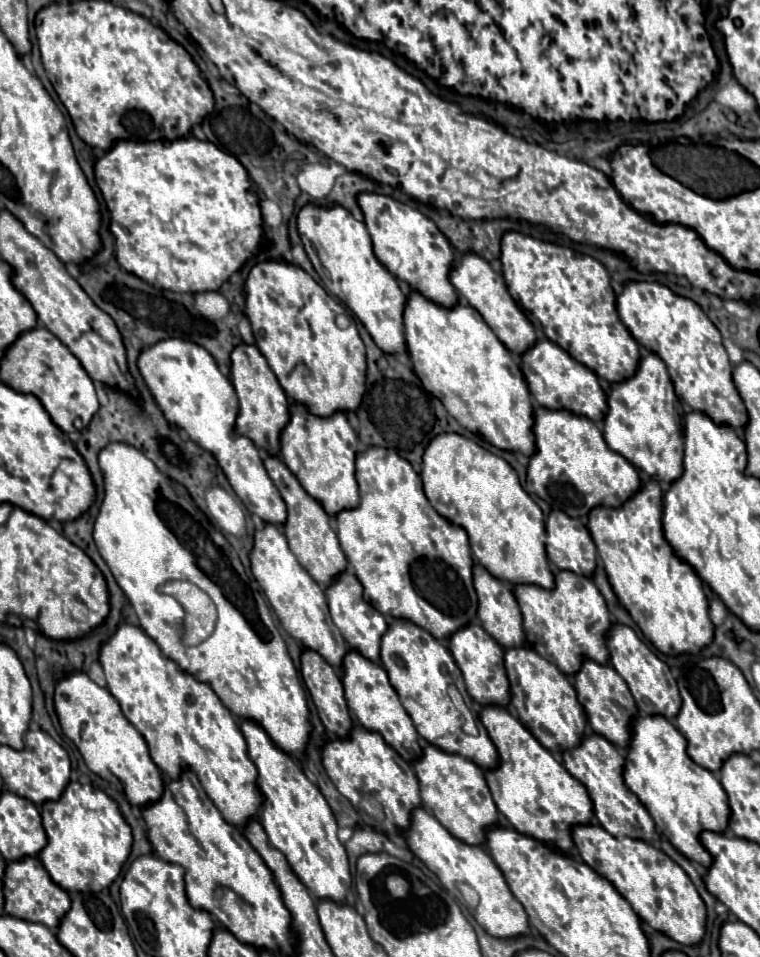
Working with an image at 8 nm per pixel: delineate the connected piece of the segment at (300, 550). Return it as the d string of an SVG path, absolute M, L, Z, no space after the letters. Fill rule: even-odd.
M269 456L265 460L265 468L273 480L273 484L277 486L277 490L281 492L285 504L287 504L287 522L285 522L285 538L289 542L291 552L297 556L299 564L309 572L309 576L319 582L321 586L331 586L333 580L347 568L347 558L341 552L337 534L331 526L331 518L327 516L327 512L321 508L321 504L317 500L313 500L297 482L297 478L289 472L289 468L279 460Z

